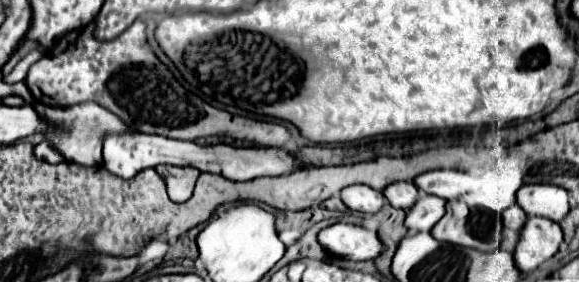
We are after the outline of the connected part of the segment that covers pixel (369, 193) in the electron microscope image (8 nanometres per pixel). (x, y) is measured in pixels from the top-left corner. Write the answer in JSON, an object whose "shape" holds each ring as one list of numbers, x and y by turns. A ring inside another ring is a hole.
{"shape":[[350,185,342,191,340,197,352,211,362,213,378,213,386,203,386,197,380,191,370,189,368,185]]}

